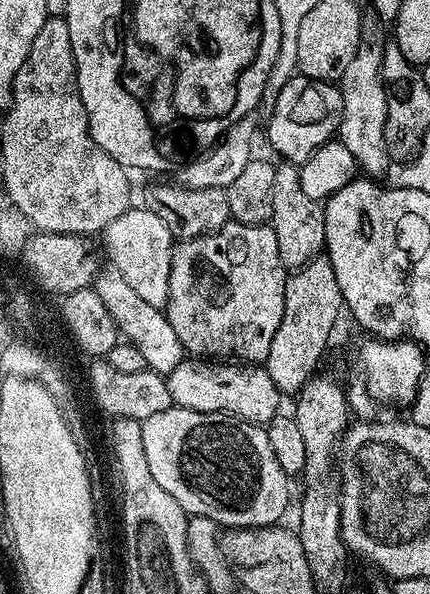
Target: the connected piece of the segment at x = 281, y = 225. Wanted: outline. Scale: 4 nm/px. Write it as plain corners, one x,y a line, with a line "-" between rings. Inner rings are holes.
279,162
272,177
272,213
268,224
276,233
276,245
280,249
280,261
287,269
297,269
323,254
324,206
319,200
308,197
298,180
298,167
293,163

